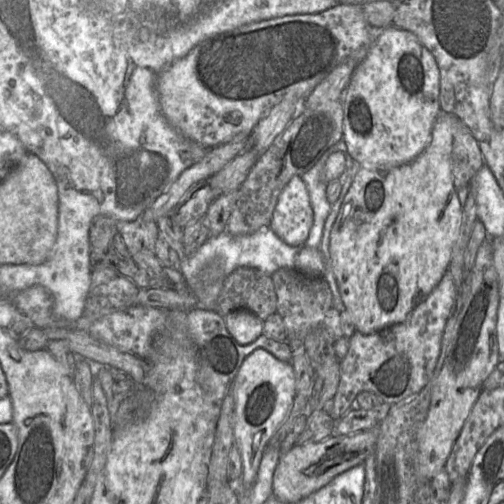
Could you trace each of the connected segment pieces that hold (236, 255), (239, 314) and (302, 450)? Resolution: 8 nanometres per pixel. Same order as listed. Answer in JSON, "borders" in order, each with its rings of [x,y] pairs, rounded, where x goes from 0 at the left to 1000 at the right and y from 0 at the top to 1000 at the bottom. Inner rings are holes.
{"borders":[[[[534,448],[492,466],[458,466],[448,458],[415,468],[411,476],[379,508],[365,512],[355,536],[373,571],[385,575],[395,593],[395,607],[387,611],[419,613],[446,552],[472,530],[506,532],[530,546],[542,544],[558,532],[581,532],[585,510],[603,490],[575,488],[562,480]]],[[[466,615],[444,631],[452,659],[478,685],[500,681],[522,663],[522,637],[496,617]]],[[[752,847],[716,853],[702,861],[657,863],[623,879],[585,883],[577,893],[556,901],[544,935],[540,984],[565,998],[587,998],[657,956],[669,942],[720,919],[744,893]]]]}

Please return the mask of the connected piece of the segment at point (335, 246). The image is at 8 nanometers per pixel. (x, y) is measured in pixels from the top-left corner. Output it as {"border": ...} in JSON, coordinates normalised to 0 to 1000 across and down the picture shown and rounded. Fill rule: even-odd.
{"border":[[[875,222],[857,254],[851,286],[829,312],[812,323],[780,331],[724,333],[716,331],[704,347],[700,361],[677,405],[667,437],[655,460],[653,502],[661,544],[685,615],[694,625],[694,635],[708,659],[736,663],[780,643],[802,637],[819,613],[847,591],[859,573],[871,563],[879,546],[889,536],[897,496],[911,466],[917,438],[917,411],[901,369],[895,339],[895,302],[901,264],[915,240],[903,226]]]}

